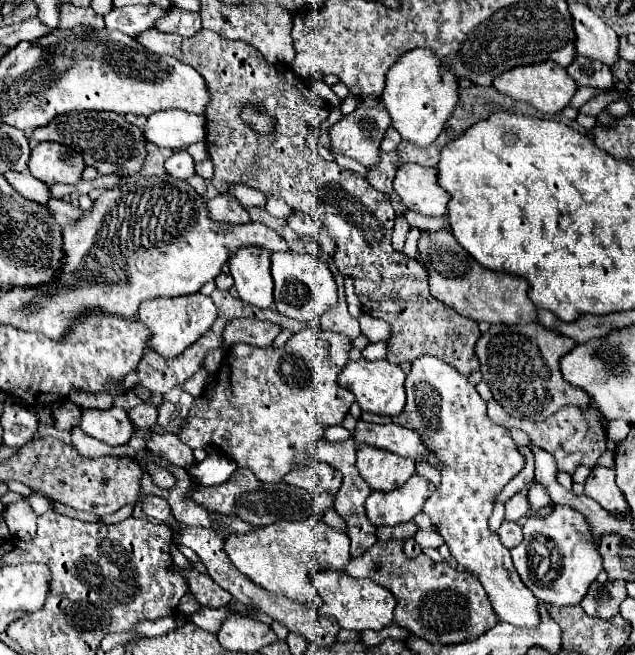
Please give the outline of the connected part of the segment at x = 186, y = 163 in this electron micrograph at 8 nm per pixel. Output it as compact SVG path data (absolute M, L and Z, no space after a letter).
M177 150L177 152L173 152L173 156L165 162L167 172L169 172L173 178L181 178L181 180L185 180L185 178L189 178L189 176L195 174L195 168L193 168L193 166L195 166L195 164L193 164L193 158L189 156L187 150Z

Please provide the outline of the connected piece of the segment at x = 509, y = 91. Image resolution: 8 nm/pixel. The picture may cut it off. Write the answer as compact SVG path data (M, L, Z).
M541 62L541 64L533 64L533 66L513 68L505 74L501 74L501 78L497 78L497 82L493 82L493 86L513 100L529 102L543 114L561 112L565 106L569 106L571 98L577 92L577 84L573 82L573 78L569 78L567 70L563 66L557 66L555 62Z

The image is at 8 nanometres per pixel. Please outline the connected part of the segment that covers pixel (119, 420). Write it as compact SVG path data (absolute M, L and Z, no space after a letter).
M123 408L109 410L81 410L79 428L109 446L127 444L133 436L133 424Z

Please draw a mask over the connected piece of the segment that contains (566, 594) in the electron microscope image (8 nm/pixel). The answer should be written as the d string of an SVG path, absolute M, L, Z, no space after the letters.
M557 504L545 520L529 520L523 526L523 534L523 542L511 548L511 556L525 586L537 596L539 602L551 606L579 604L587 594L589 584L603 568L595 536L591 534L587 520L579 512Z

